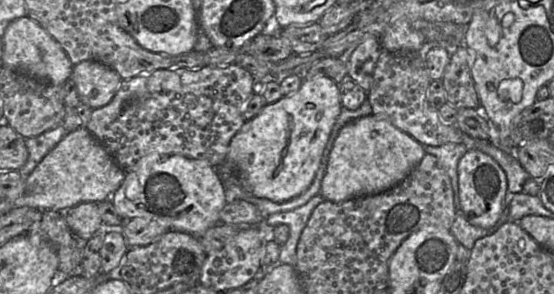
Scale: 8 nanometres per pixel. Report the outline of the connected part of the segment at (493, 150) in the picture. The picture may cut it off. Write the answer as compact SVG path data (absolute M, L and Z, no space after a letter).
M478 140L476 144L466 146L489 155L502 168L507 179L509 193L515 194L523 191L525 181L530 178L529 173L522 167L516 155L497 148L489 140Z

